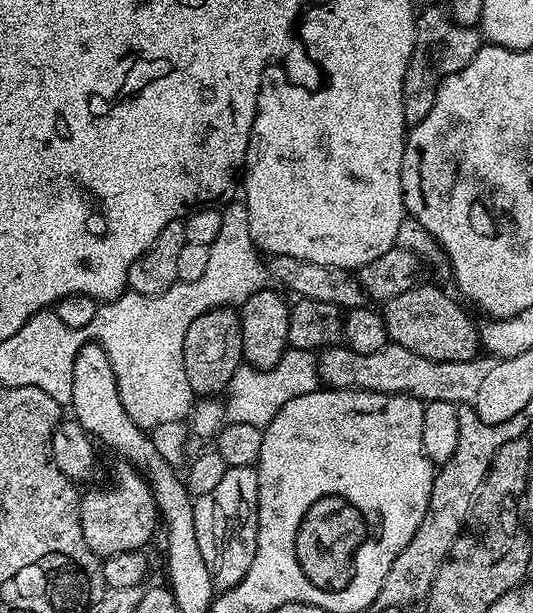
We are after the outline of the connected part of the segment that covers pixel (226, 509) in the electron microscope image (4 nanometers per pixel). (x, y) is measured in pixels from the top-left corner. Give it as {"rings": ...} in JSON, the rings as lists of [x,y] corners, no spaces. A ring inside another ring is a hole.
{"rings":[[[231,466],[220,484],[207,495],[196,498],[194,505],[196,539],[211,580],[219,591],[231,590],[252,568],[258,539],[258,472],[255,467]]]}

